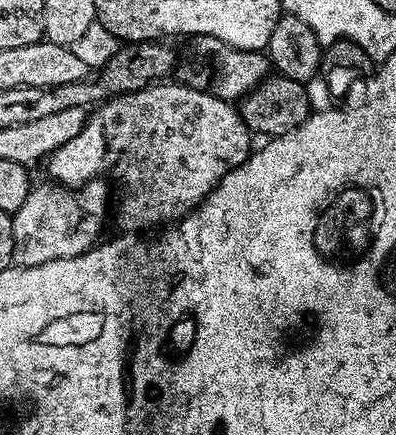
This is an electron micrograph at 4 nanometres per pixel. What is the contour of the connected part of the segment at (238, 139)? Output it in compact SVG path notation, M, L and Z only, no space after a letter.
M168 84L145 86L143 90L99 103L87 115L78 136L66 140L66 144L46 159L47 177L65 187L85 186L91 178L101 176L117 178L124 195L120 198L120 211L116 218L120 221L119 229L124 232L144 232L140 230L147 226L183 219L189 210L199 206L215 186L220 185L222 178L242 165L254 149L253 135L233 103L209 94L207 90L195 90L179 84L164 85Z

